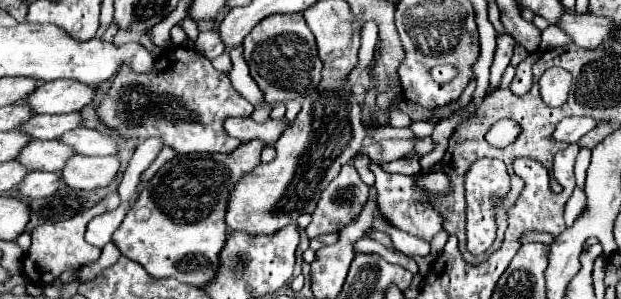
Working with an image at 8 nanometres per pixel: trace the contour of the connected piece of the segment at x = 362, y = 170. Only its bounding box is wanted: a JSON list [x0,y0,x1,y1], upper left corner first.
[353,154,375,186]

